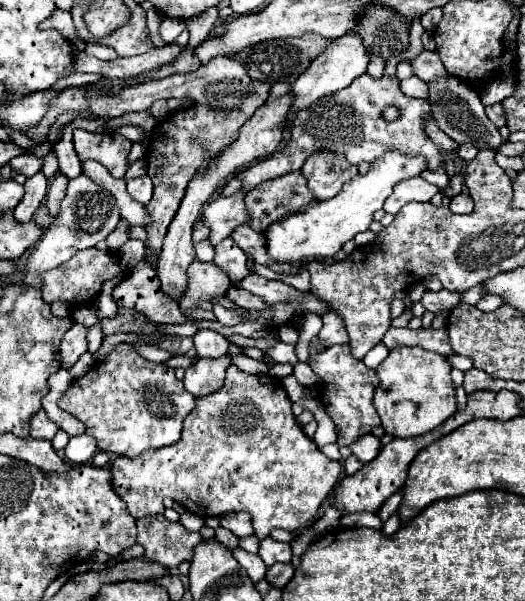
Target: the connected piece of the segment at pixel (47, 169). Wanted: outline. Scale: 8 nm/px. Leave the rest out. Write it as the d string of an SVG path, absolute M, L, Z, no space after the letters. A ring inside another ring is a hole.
M49 153L49 155L45 155L43 157L43 167L41 167L41 173L45 175L45 177L53 177L55 173L57 173L57 159L55 159L55 155L53 153Z

